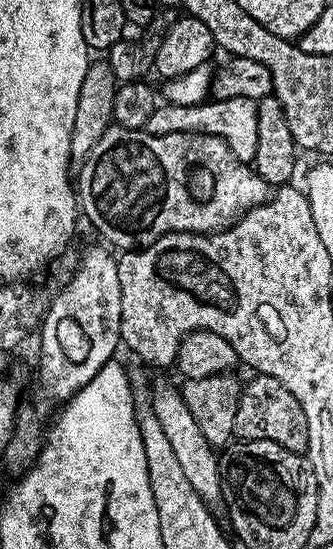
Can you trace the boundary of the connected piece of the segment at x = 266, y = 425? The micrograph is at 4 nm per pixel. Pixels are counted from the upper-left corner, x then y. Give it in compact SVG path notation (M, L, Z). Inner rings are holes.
M256 373L254 377L239 395L234 437L239 440L264 438L273 444L281 444L281 448L289 452L306 455L309 424L305 418L305 408L301 408L297 396L293 396L293 392L289 392L289 388L273 376Z

